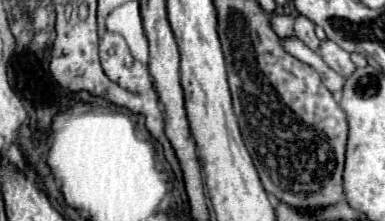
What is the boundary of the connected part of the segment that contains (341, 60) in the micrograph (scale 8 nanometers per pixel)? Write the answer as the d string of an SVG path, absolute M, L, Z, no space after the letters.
M322 40L320 42L320 56L324 58L324 62L332 68L332 70L336 70L340 76L344 76L344 78L348 78L354 70L356 70L356 66L352 64L352 60L350 60L350 54L348 52L344 52L338 44L334 44L332 40Z

